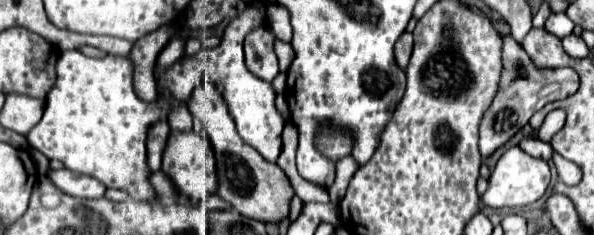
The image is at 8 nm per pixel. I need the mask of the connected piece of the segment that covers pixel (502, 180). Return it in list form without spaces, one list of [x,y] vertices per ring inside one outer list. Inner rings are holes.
[[[513,146],[499,158],[497,166],[493,168],[489,176],[489,188],[483,194],[483,204],[491,208],[517,208],[517,206],[533,204],[545,194],[549,180],[551,180],[551,172],[547,162],[539,158],[531,158],[519,146]]]

